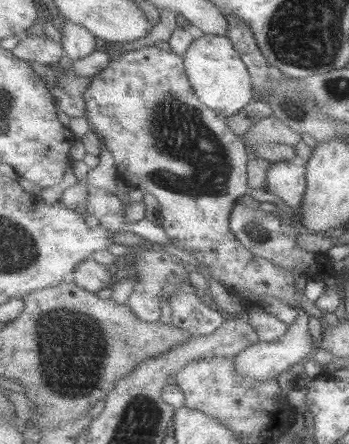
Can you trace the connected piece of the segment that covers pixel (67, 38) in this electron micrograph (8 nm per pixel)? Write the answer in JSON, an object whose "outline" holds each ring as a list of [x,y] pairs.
{"outline":[[[68,20],[62,30],[62,43],[72,62],[90,56],[98,48],[98,37],[85,26]]]}

